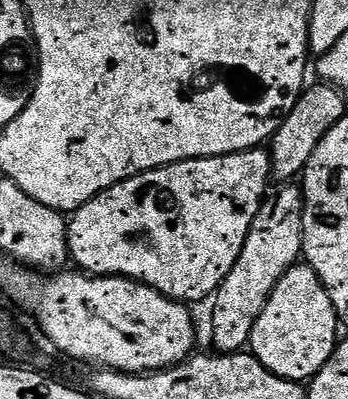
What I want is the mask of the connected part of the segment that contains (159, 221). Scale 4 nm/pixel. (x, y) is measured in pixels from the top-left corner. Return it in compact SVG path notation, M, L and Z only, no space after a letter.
M254 147L250 151L237 151L231 155L217 155L207 159L186 159L183 163L170 163L167 167L157 167L151 171L134 175L130 179L125 179L123 183L108 188L107 191L101 191L92 201L88 201L79 211L75 211L69 216L70 258L83 272L90 275L120 275L124 279L134 279L137 283L156 289L161 295L166 295L170 299L179 300L187 305L194 305L197 299L209 300L224 281L224 277L228 277L232 265L236 265L236 257L240 257L240 249L244 249L248 229L260 209L262 200L266 198L271 183L270 153L269 150L262 147Z

